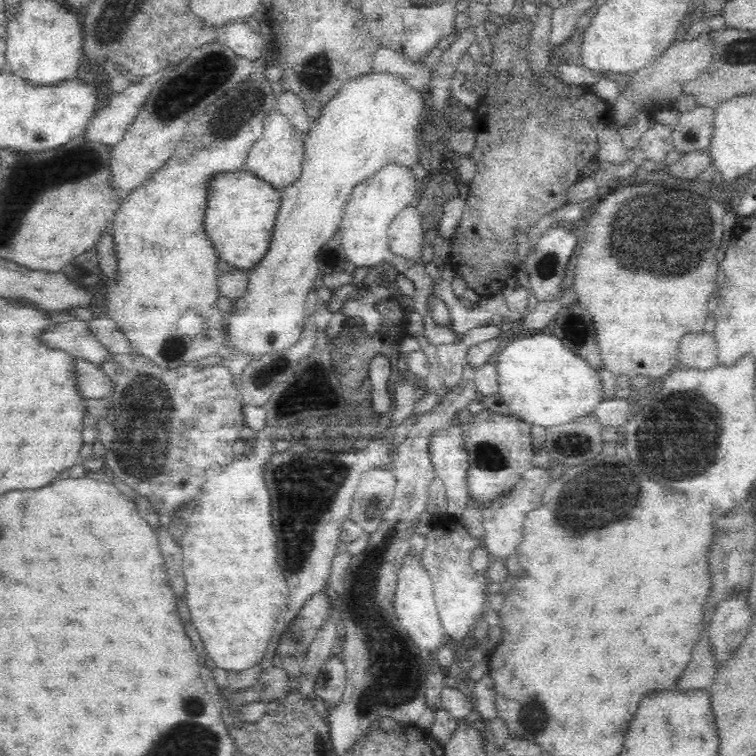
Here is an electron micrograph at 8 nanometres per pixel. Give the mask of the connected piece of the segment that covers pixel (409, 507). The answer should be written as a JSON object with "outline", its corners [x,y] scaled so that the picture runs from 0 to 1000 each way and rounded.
{"outline":[[[616,484],[612,487],[608,505],[598,513],[587,532],[583,532],[582,537],[563,548],[550,562],[545,562],[537,582],[530,589],[530,601],[520,622],[525,635],[521,656],[513,671],[508,673],[503,694],[497,704],[492,706],[485,725],[479,731],[466,737],[463,753],[455,767],[455,775],[460,780],[458,794],[460,794],[460,807],[463,810],[452,810],[455,804],[450,804],[450,802],[446,804],[446,817],[450,820],[450,812],[452,812],[455,828],[458,828],[458,841],[455,841],[458,849],[451,847],[451,854],[455,854],[455,860],[452,860],[450,869],[458,885],[456,919],[450,929],[450,934],[435,938],[437,944],[433,948],[439,964],[442,985],[444,985],[450,997],[464,989],[471,978],[481,975],[489,960],[503,947],[524,948],[533,955],[536,964],[546,964],[549,970],[565,970],[574,958],[574,944],[563,934],[561,926],[569,892],[566,878],[570,881],[574,870],[569,868],[556,870],[556,865],[550,862],[550,857],[548,857],[540,840],[532,832],[526,832],[524,816],[519,810],[519,795],[525,762],[533,751],[536,737],[541,731],[541,714],[548,704],[548,693],[553,692],[553,688],[556,688],[554,680],[562,675],[567,643],[575,632],[575,624],[565,603],[566,573],[573,566],[587,566],[593,561],[598,561],[603,546],[615,540],[622,530],[628,529],[630,519],[627,491]]]}

